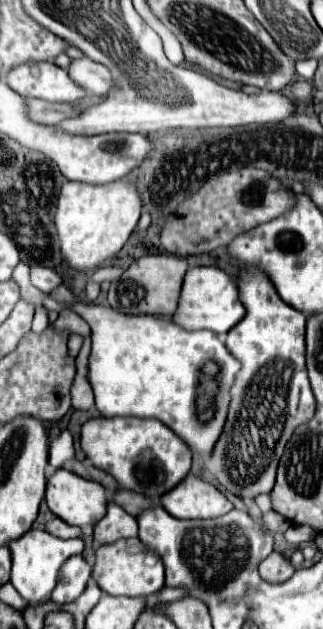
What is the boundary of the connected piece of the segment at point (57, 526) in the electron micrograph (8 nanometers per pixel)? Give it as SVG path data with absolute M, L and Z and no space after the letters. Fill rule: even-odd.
M52 518L46 522L46 532L58 536L58 538L78 538L80 536L80 528L66 524L60 518Z

